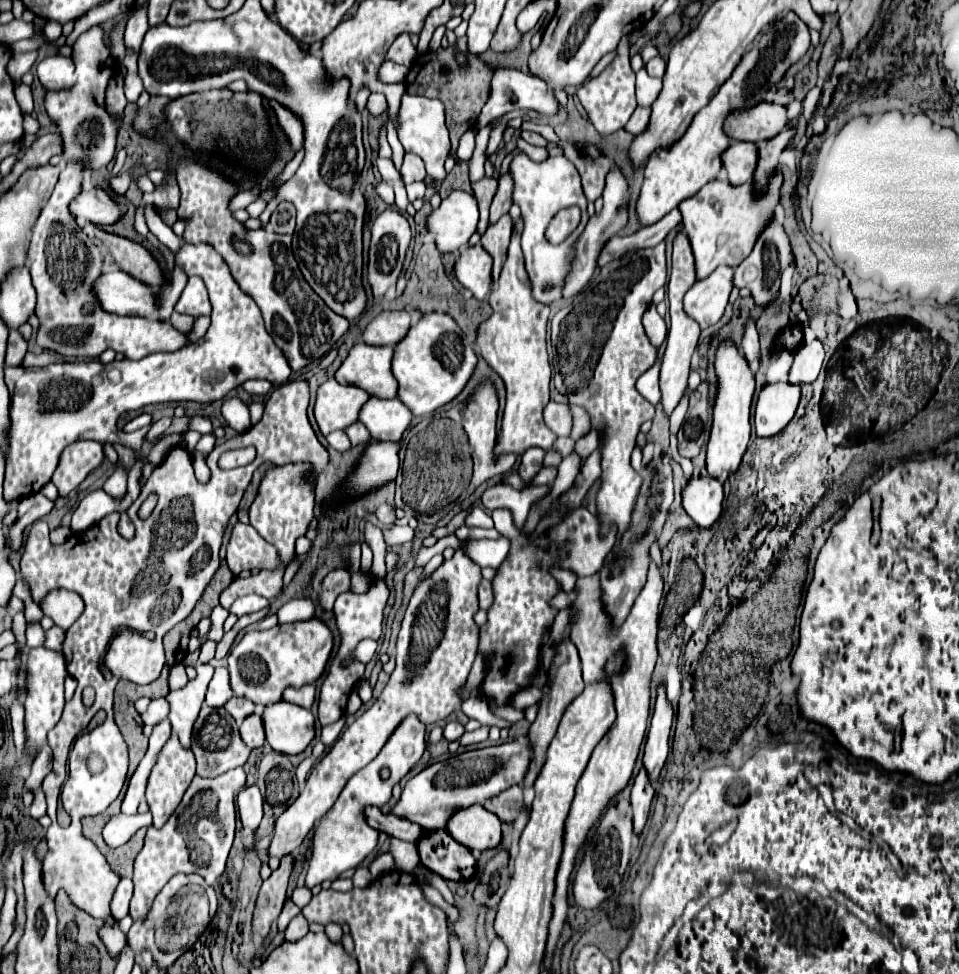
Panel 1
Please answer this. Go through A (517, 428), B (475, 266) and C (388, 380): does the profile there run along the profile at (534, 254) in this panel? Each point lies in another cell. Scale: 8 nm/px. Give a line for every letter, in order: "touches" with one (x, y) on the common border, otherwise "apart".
A: touches (524, 264)
B: apart
C: apart

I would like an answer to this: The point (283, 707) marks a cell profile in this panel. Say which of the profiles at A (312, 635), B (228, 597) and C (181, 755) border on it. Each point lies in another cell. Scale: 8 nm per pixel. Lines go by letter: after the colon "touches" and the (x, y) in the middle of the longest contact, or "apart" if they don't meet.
A: touches (271, 704)
B: apart
C: apart

